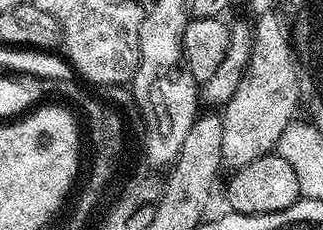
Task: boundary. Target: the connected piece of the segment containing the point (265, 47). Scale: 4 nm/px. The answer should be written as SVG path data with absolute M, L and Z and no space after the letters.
M256 17L253 25L255 43L247 71L243 74L241 84L237 84L237 92L233 92L233 100L229 100L221 110L221 156L223 166L231 172L272 153L278 147L285 128L290 124L290 118L297 114L294 109L294 70L290 65L295 56L289 52L284 29L276 22L276 17Z

